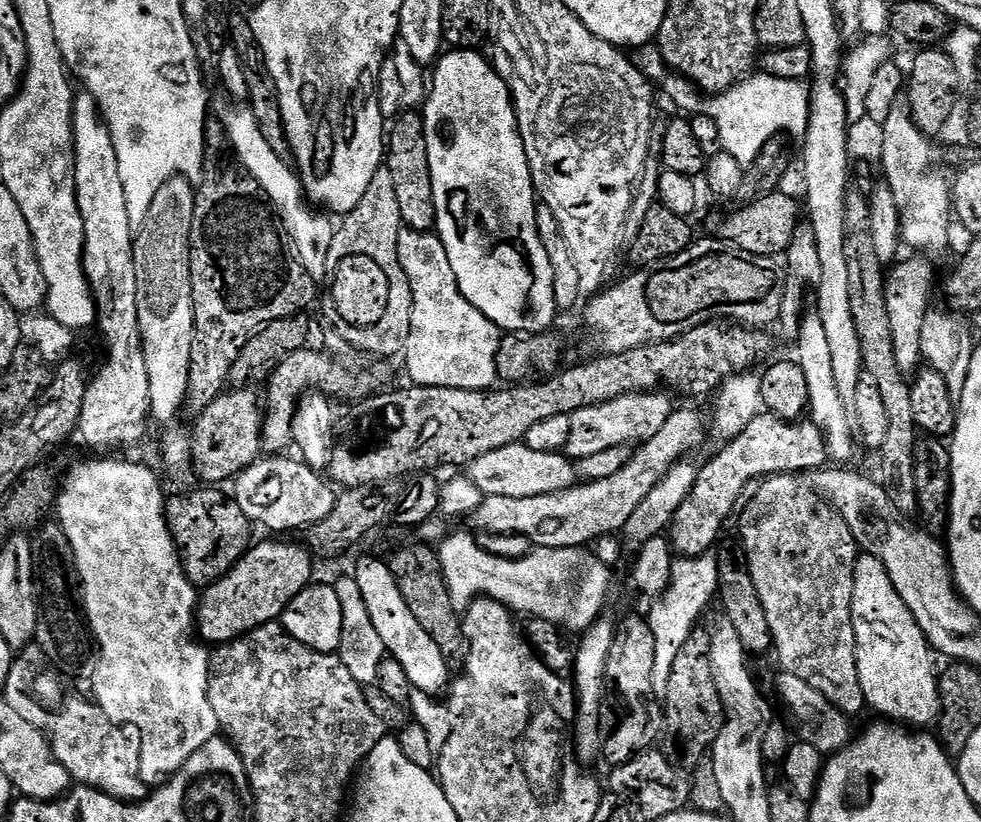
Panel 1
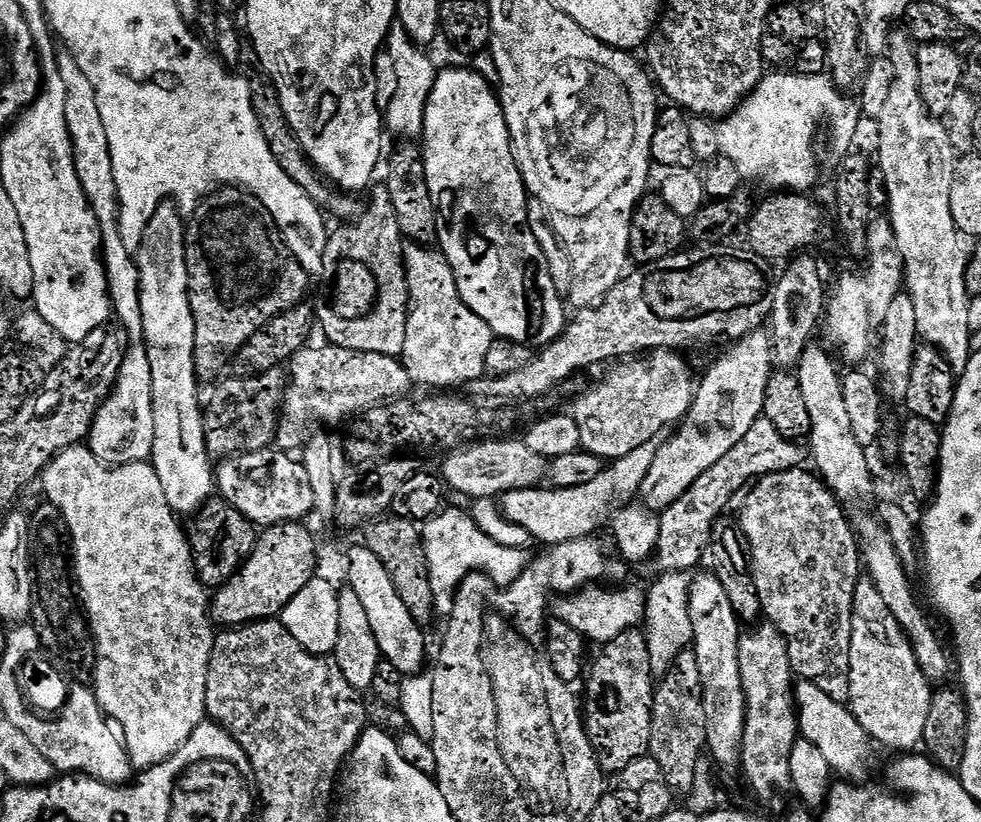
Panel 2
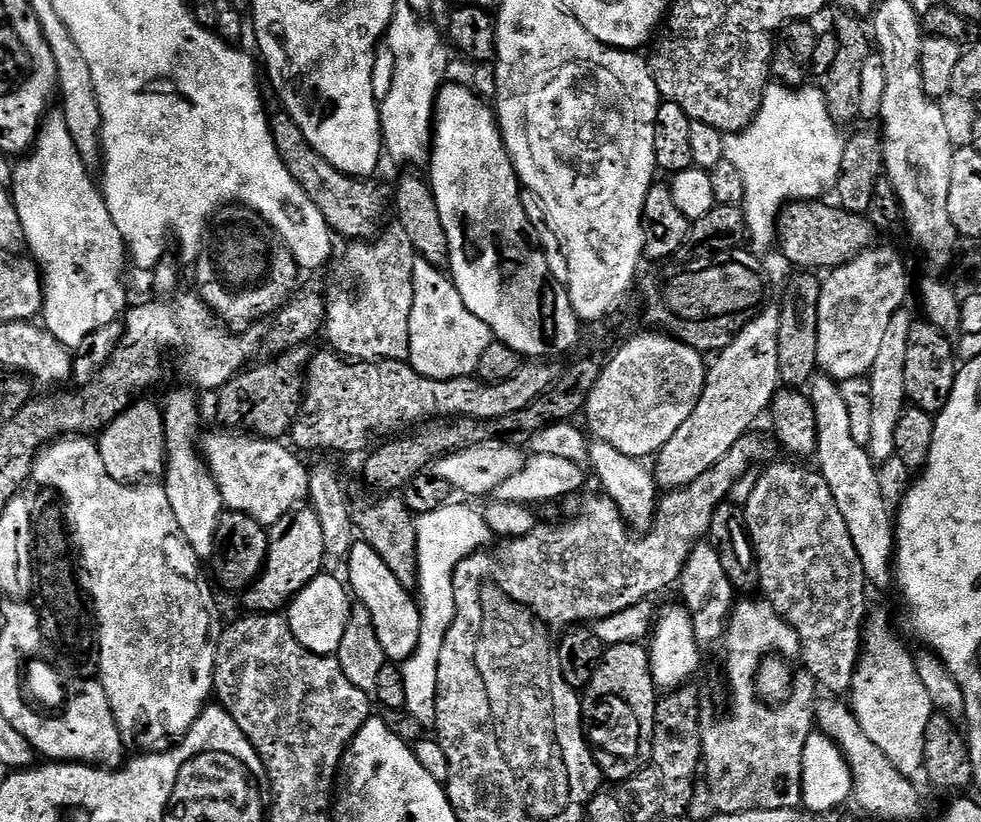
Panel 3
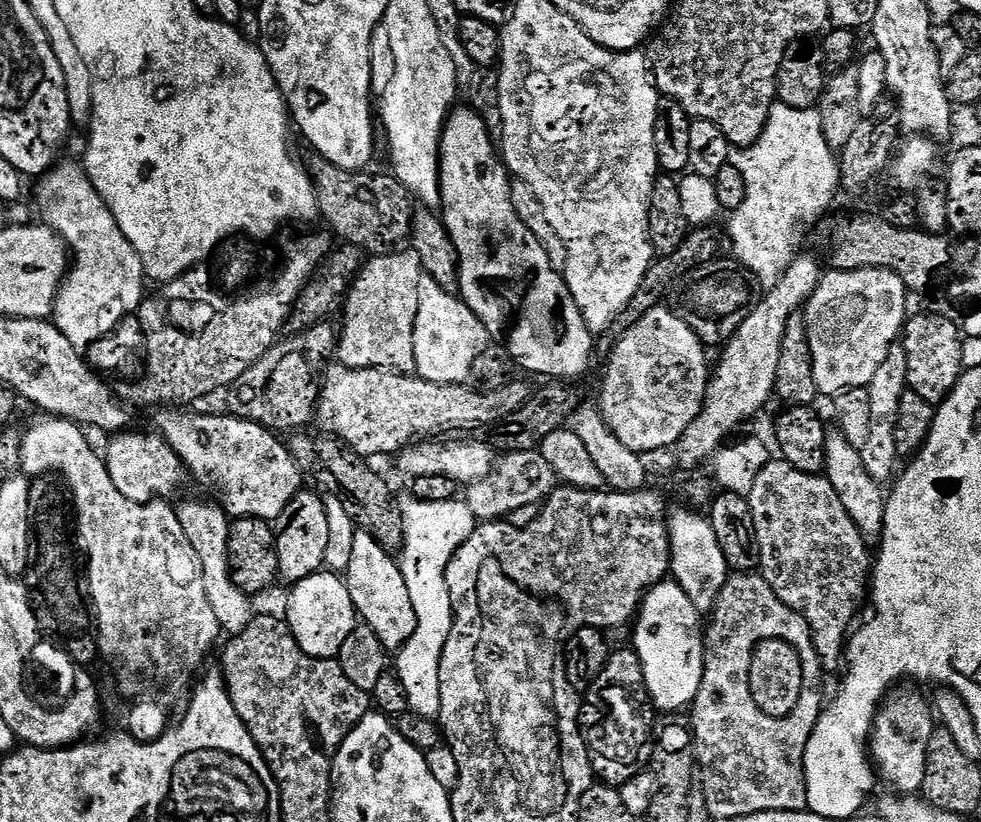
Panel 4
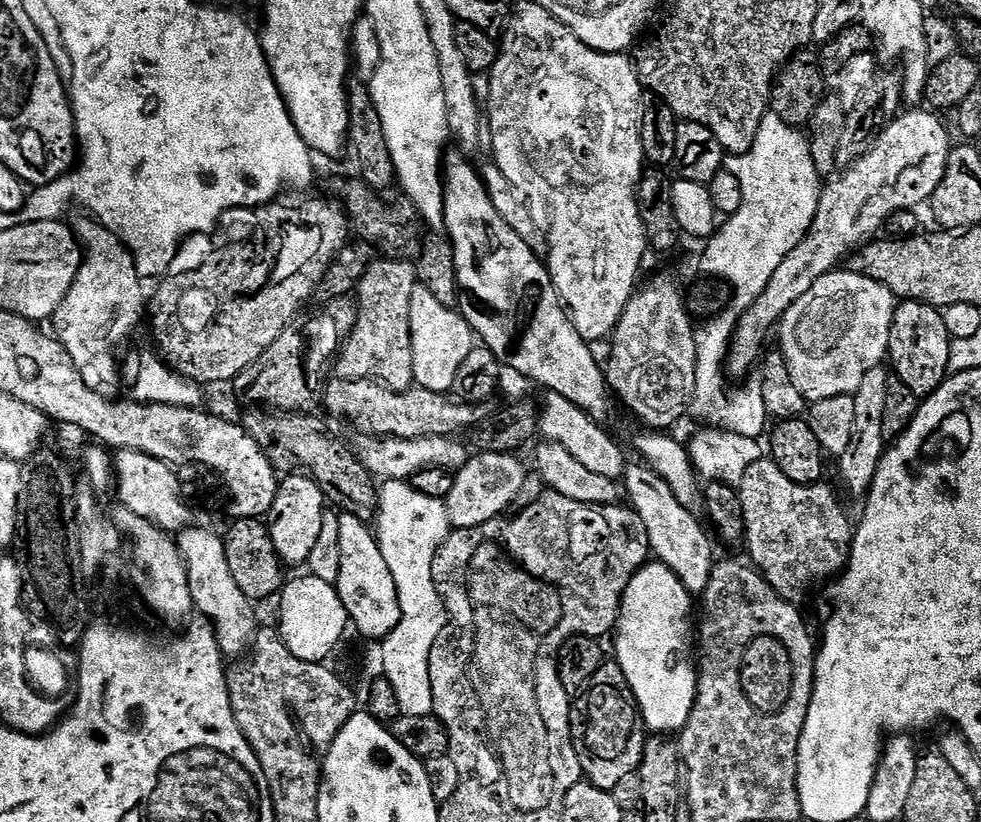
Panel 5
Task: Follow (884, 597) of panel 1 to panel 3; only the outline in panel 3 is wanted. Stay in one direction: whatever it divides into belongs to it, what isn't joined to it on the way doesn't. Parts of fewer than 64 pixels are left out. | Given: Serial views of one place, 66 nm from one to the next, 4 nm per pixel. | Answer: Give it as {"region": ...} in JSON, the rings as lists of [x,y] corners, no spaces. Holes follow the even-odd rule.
{"region":[[[880,610],[874,613],[871,611],[865,621],[862,630],[862,655],[857,665],[857,672],[852,679],[851,696],[850,707],[858,718],[862,730],[865,731],[866,738],[878,746],[904,776],[909,778],[916,777],[916,774],[918,776],[924,764],[926,728],[936,711],[920,679],[917,661],[913,660],[907,648],[894,634],[887,614]]]}

